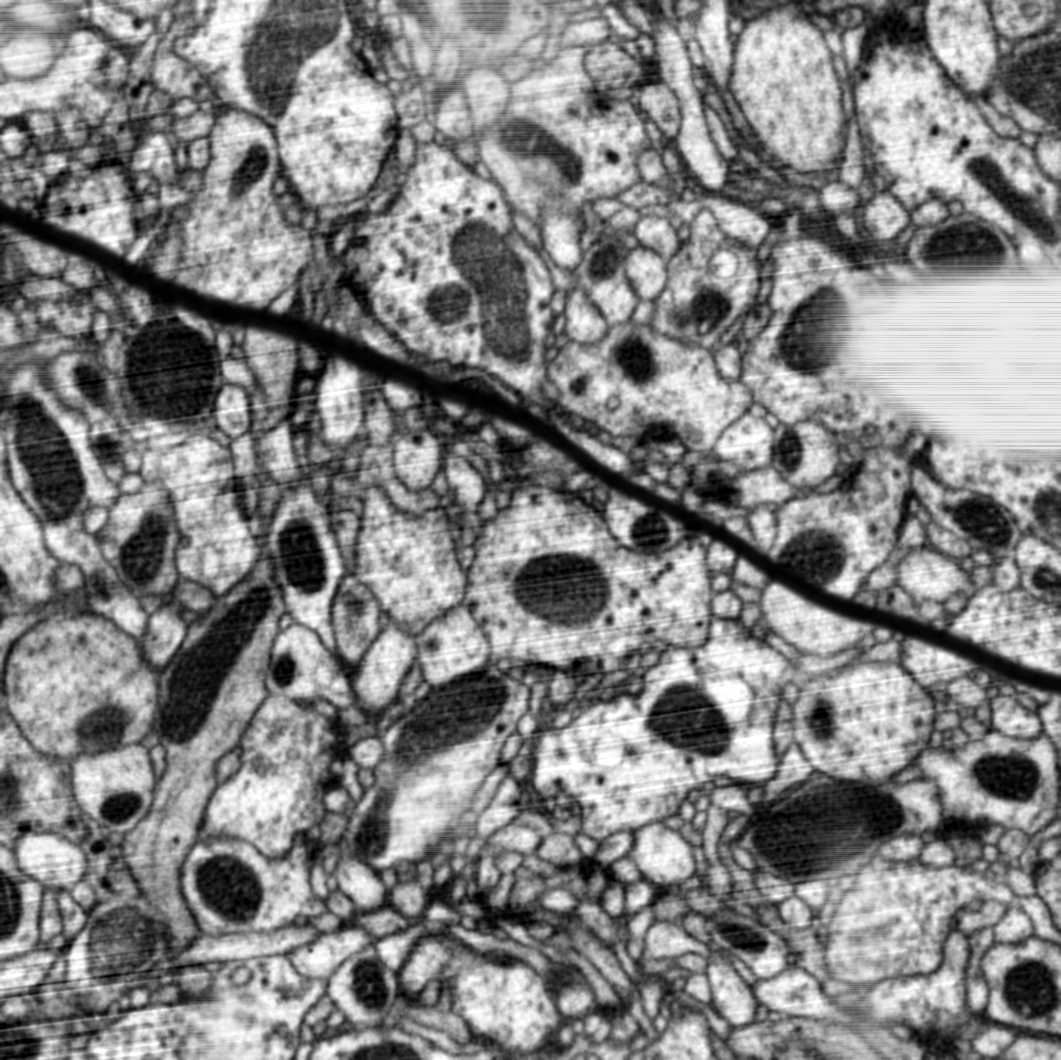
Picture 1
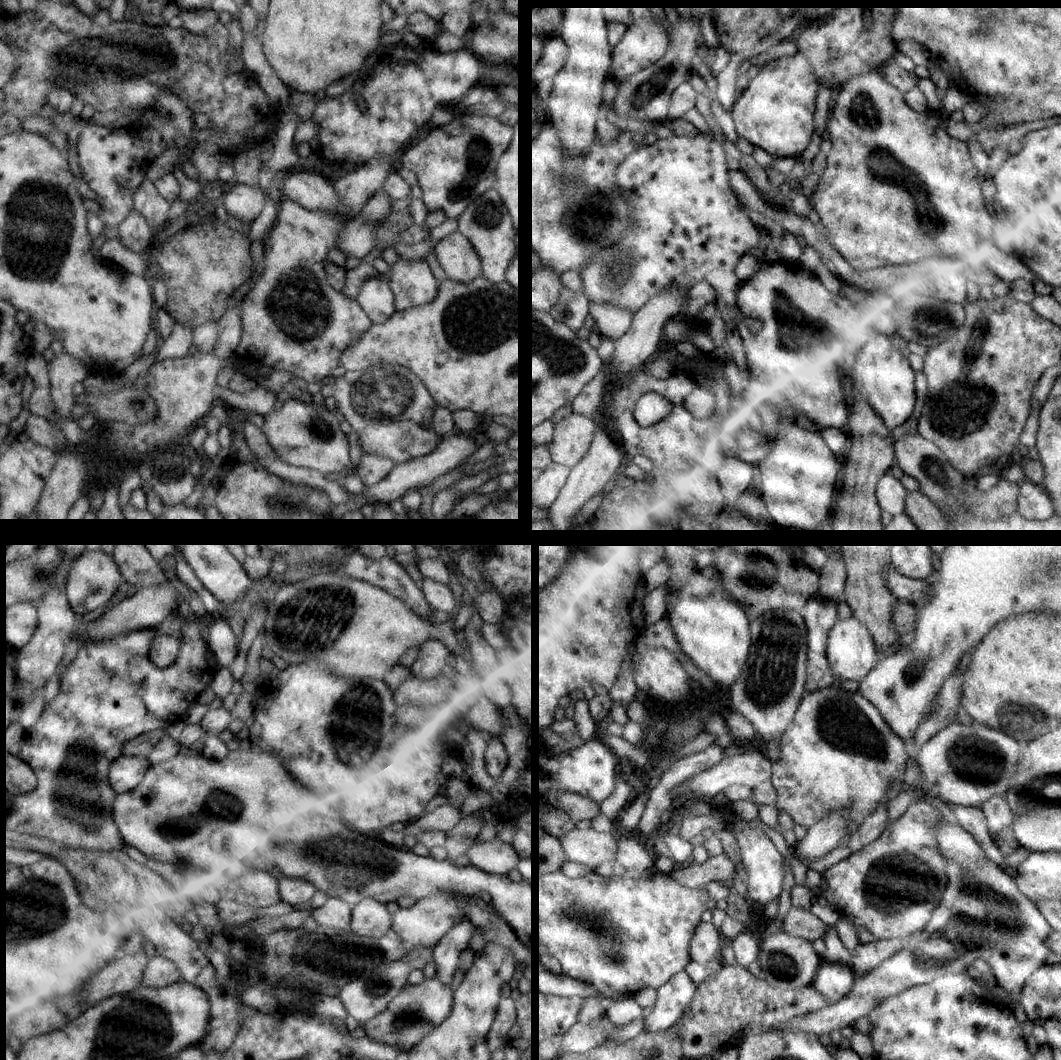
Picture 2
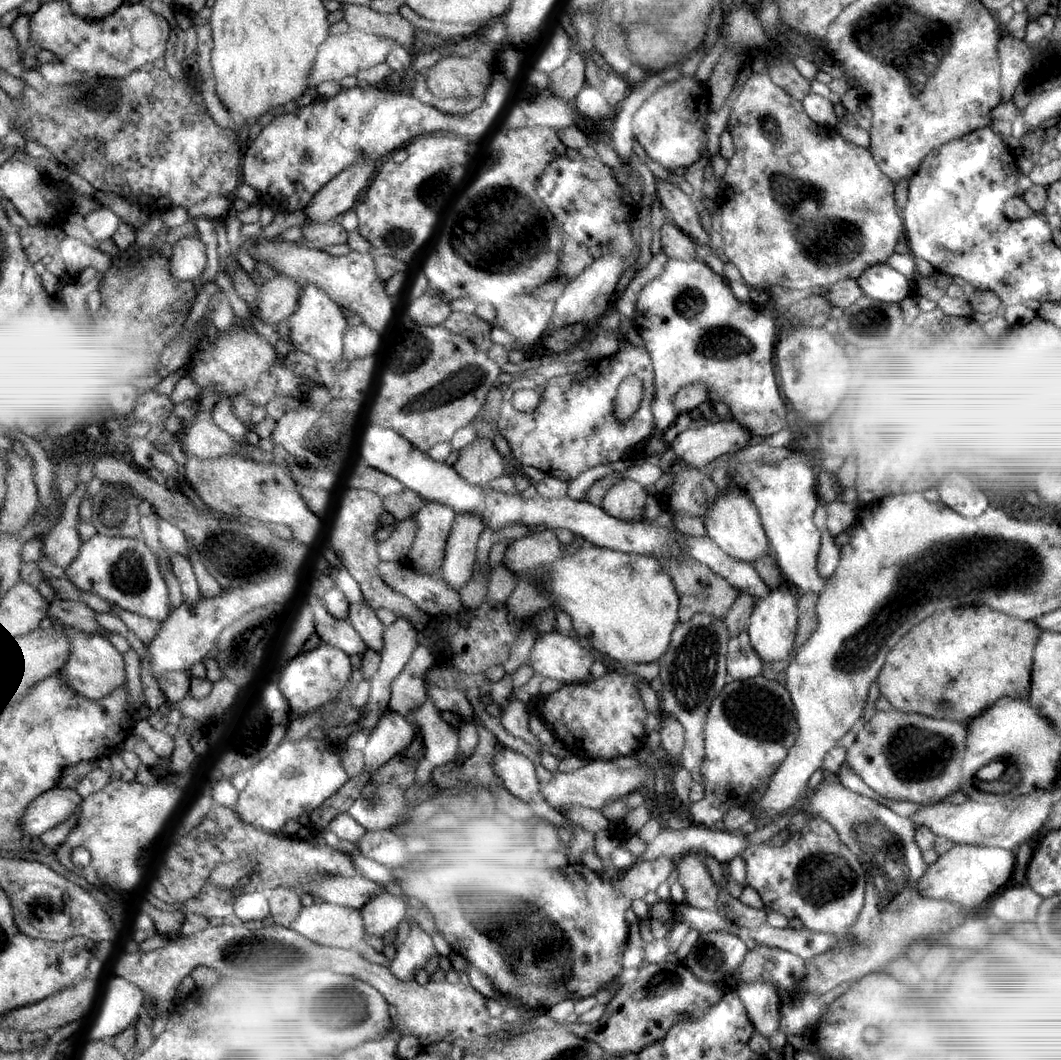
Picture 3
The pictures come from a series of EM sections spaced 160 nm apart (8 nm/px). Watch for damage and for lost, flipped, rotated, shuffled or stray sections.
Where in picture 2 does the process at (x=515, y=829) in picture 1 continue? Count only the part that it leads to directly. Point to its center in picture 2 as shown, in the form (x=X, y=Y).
(x=590, y=848)

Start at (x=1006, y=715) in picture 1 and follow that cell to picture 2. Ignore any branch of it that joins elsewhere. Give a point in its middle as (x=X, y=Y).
(x=124, y=773)

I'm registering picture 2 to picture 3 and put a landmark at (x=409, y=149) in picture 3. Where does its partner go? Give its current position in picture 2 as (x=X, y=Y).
(x=461, y=103)

